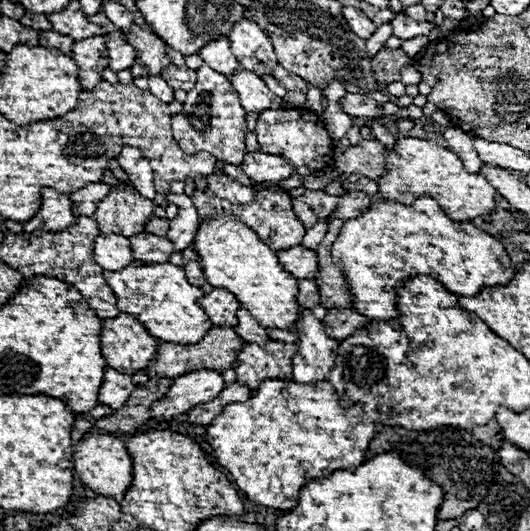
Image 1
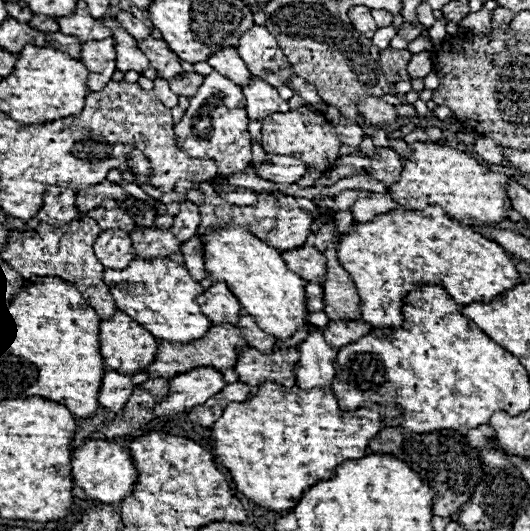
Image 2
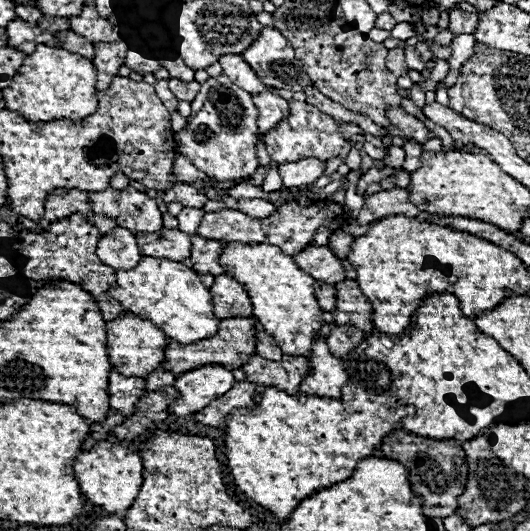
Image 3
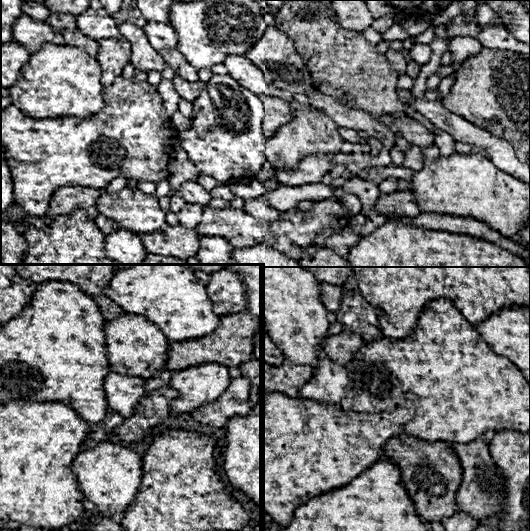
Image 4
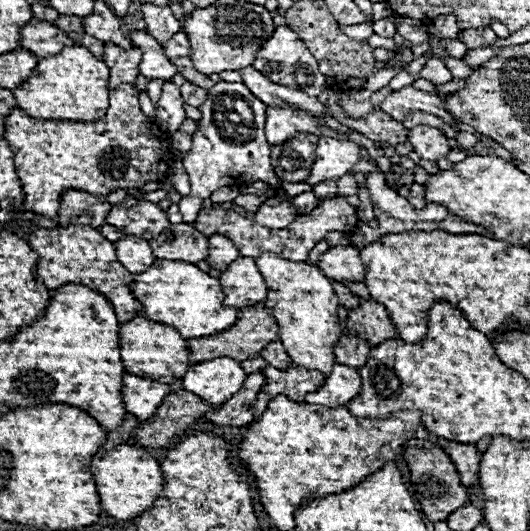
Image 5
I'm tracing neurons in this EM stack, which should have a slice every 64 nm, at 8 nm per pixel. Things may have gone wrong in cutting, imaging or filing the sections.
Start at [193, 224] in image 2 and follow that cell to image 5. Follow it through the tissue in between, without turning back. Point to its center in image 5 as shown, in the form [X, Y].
[229, 149]

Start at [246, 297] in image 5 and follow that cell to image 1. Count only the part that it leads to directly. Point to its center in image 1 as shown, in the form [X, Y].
[221, 305]

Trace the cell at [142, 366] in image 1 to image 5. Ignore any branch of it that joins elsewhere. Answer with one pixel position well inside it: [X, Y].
[153, 351]

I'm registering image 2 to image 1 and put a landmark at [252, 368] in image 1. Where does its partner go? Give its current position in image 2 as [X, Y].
[249, 368]

